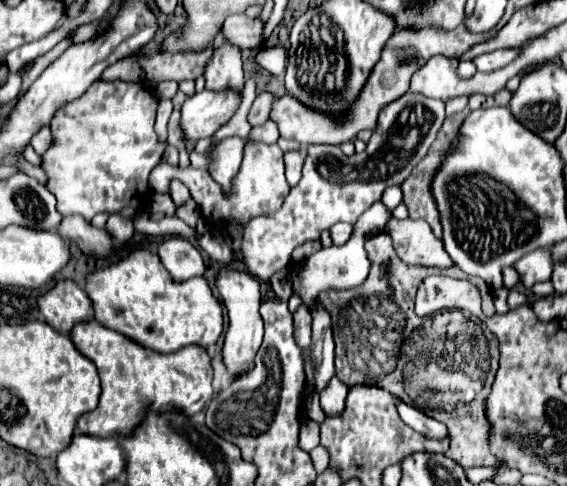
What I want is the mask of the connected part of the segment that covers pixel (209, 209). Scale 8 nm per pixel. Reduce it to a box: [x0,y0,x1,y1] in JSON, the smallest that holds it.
[150,140,290,224]

